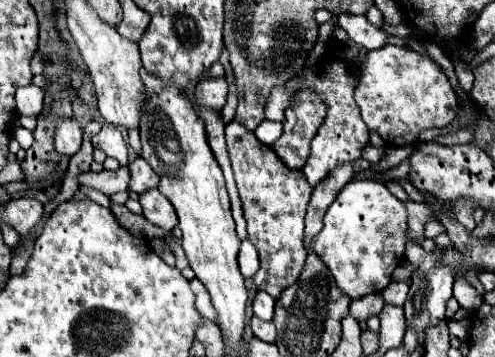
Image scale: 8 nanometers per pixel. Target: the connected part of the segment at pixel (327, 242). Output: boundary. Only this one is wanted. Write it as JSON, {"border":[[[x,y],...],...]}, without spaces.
{"border":[[[351,179],[327,209],[323,229],[313,237],[313,251],[323,259],[337,287],[351,299],[381,293],[391,283],[391,273],[403,263],[407,213],[383,183]]]}

